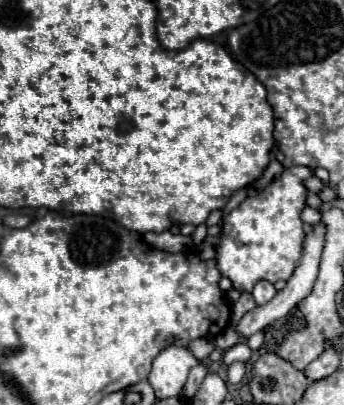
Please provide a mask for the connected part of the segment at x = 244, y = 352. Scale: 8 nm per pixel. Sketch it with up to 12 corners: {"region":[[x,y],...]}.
{"region":[[236,343],[224,353],[226,365],[248,361],[252,351],[246,343]]}

